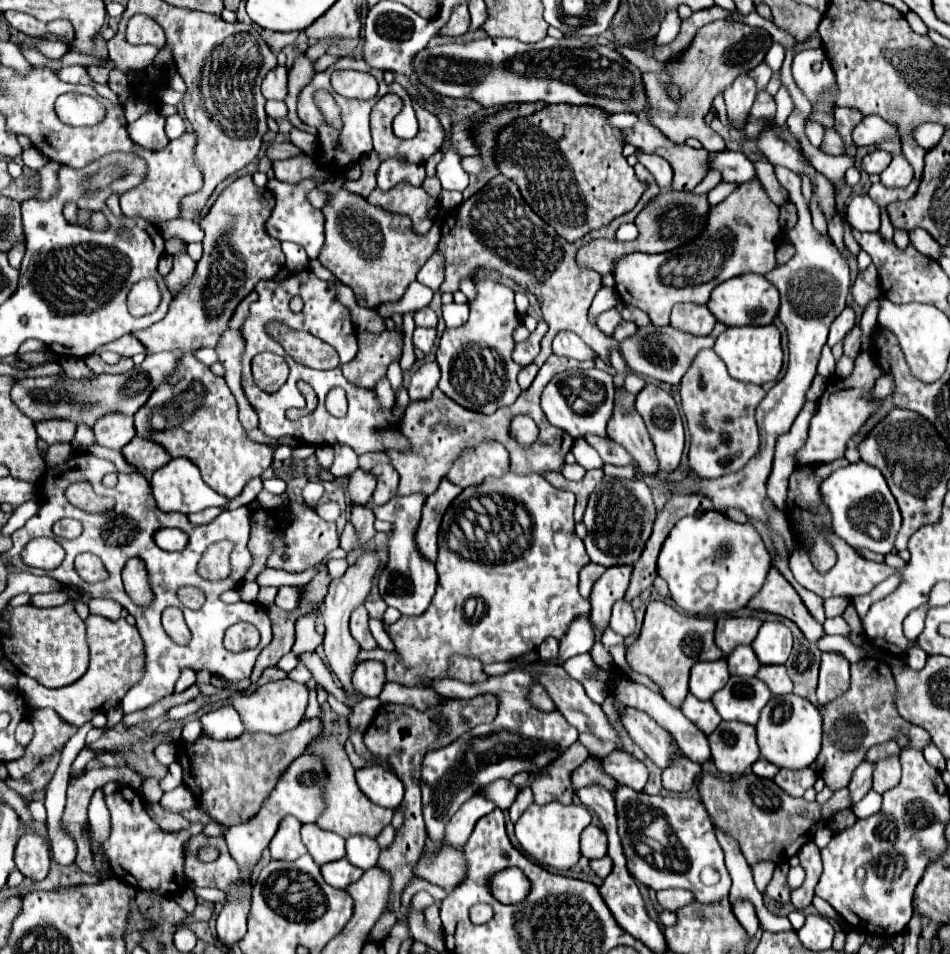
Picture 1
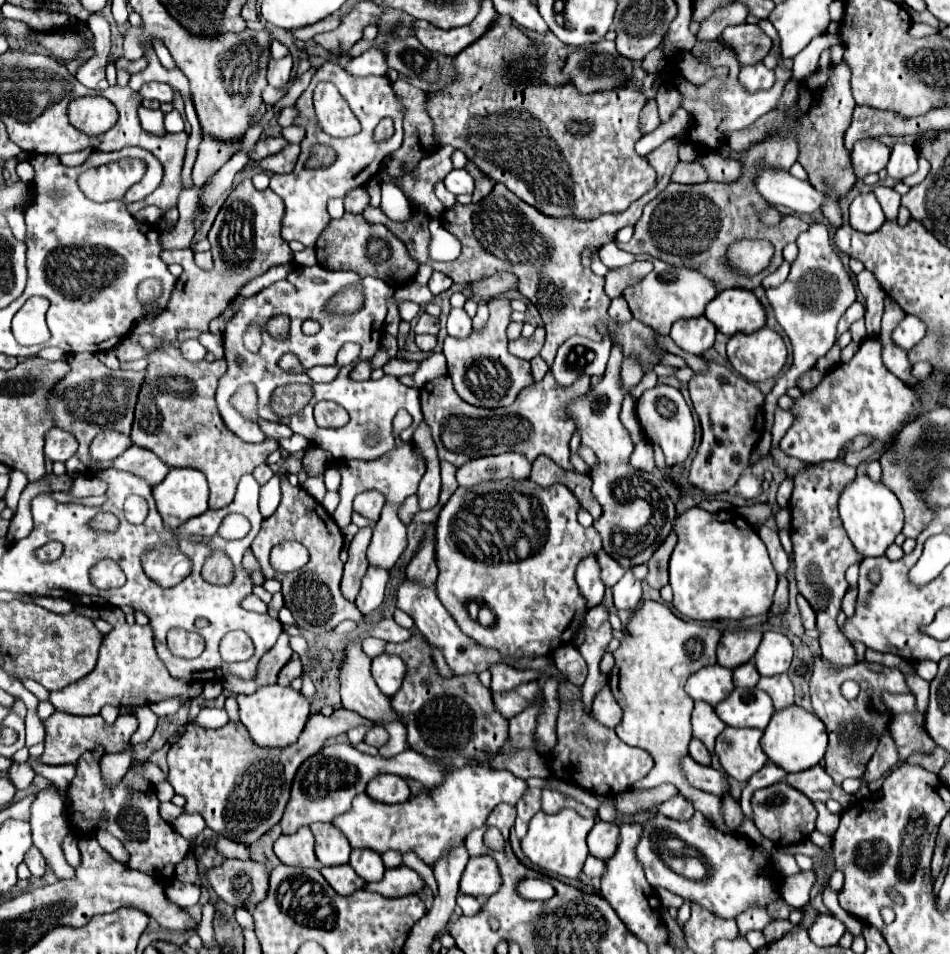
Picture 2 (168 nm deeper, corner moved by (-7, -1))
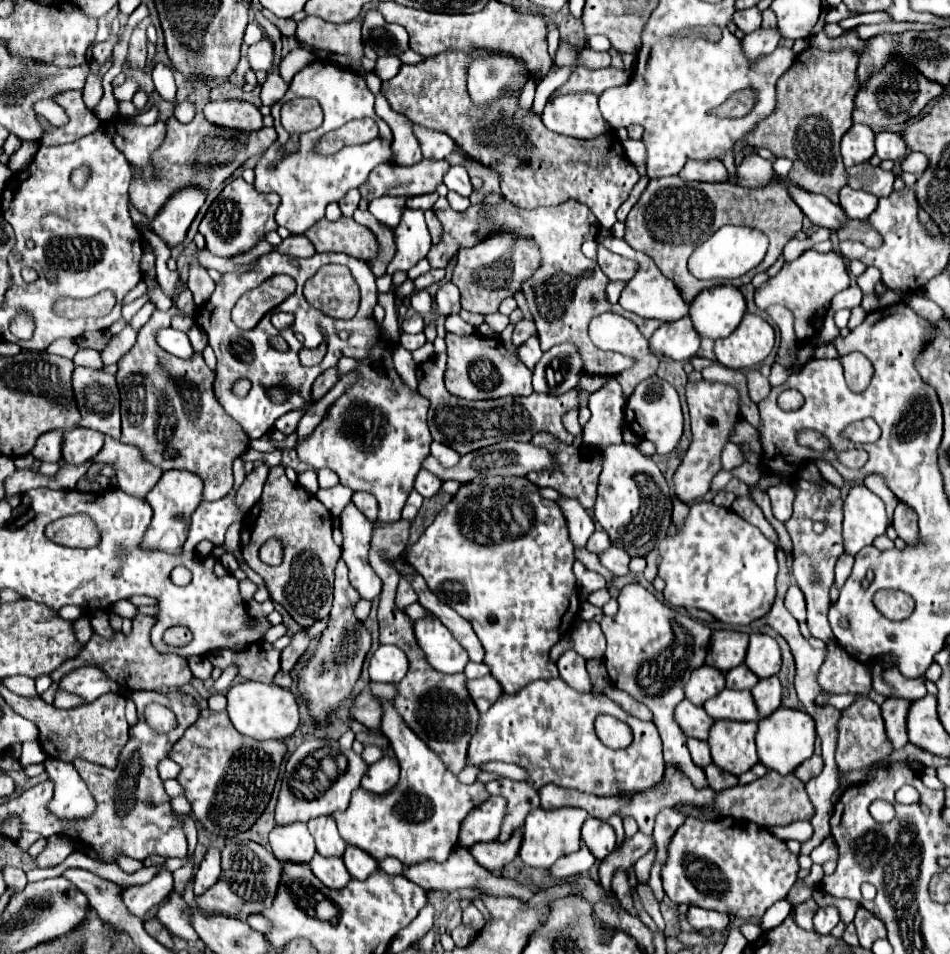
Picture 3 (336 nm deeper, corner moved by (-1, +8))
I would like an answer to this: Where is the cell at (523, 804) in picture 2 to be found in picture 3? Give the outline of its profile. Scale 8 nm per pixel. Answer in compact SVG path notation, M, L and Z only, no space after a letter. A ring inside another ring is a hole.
M500 779L500 781L490 781L486 783L486 787L490 789L488 793L492 795L502 795L508 801L506 807L506 819L500 831L498 841L508 841L514 833L514 829L524 825L526 815L540 807L540 799L538 799L538 791L534 787L530 787L530 783L520 783L520 781L512 781L512 779Z

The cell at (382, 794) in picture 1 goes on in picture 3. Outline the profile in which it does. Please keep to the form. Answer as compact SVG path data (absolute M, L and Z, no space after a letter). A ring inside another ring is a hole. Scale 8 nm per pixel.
M382 757L380 761L368 767L366 775L362 777L362 787L372 793L386 793L398 785L398 777L400 777L398 761Z

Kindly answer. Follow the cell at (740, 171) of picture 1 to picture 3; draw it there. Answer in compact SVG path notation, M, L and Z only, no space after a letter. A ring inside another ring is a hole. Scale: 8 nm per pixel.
M788 181L788 193L792 197L792 201L802 209L802 213L816 225L826 227L830 231L836 231L842 227L846 215L840 209L840 205L834 205L828 201L826 195L818 195L818 193L810 193L794 183Z

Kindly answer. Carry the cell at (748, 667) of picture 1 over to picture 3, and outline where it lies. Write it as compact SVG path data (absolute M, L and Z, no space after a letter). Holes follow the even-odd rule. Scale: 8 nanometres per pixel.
M742 663L726 671L726 687L730 689L752 689L758 683L758 677Z

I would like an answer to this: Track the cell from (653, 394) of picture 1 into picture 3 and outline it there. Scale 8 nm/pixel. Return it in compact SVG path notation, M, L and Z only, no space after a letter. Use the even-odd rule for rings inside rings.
M652 375L648 379L644 379L642 383L638 383L638 387L634 389L634 393L630 395L626 409L624 409L624 419L626 425L641 439L648 439L656 445L656 453L658 455L666 455L670 451L676 449L680 437L682 437L682 407L680 407L680 397L676 393L676 389Z

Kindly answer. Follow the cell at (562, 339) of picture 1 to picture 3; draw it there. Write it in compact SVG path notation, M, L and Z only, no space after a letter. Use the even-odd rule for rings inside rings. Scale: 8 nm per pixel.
M564 341L562 345L552 347L542 355L538 365L534 367L532 385L538 393L562 395L578 385L582 377L582 357L578 357L578 349Z

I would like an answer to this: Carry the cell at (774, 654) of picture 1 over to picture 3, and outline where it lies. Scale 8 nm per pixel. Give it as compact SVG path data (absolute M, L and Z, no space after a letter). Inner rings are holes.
M752 633L744 663L760 679L776 675L780 671L780 663L782 663L782 655L780 655L780 647L778 647L776 639L766 633Z

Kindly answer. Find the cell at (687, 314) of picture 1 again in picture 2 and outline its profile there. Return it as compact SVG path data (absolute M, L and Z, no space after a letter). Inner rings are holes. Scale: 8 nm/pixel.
M698 316L690 320L678 320L672 326L670 338L684 352L702 356L708 348L712 348L714 334L716 334L716 328L712 326L712 322L706 316Z

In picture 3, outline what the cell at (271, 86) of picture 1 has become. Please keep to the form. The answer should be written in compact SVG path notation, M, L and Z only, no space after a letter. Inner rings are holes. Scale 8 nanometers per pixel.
M262 41L248 47L248 61L254 71L268 71L274 63L274 45L270 41Z

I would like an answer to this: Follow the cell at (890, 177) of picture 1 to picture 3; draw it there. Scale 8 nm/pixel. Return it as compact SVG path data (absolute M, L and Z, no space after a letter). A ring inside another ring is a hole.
M882 131L876 135L876 155L880 159L904 159L906 157L906 143L902 141L900 133Z

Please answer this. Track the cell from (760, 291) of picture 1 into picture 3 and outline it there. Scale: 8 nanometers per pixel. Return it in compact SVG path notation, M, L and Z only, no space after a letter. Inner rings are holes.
M730 285L704 289L690 303L690 317L698 333L710 339L728 337L746 315L744 295Z

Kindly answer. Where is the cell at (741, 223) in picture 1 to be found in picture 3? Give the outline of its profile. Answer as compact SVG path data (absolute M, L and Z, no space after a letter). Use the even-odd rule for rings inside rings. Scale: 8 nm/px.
M614 235L604 237L604 239L600 241L600 245L606 247L608 251L612 251L612 253L620 253L620 255L624 255L624 257L634 259L634 261L640 263L638 273L636 273L636 275L630 279L630 283L624 287L624 291L622 291L622 295L620 295L620 301L618 301L626 311L632 311L632 313L636 313L636 315L640 315L640 317L646 317L646 319L658 319L658 321L664 321L664 323L676 321L676 319L680 319L680 317L684 317L684 315L688 313L690 307L688 307L688 303L684 301L684 297L680 295L680 289L676 287L676 283L670 281L668 277L664 277L664 275L656 269L654 261L652 261L646 253L632 249L624 239L618 239L618 237L614 237Z

